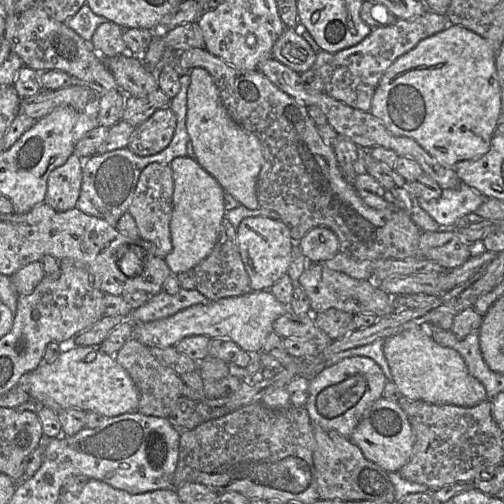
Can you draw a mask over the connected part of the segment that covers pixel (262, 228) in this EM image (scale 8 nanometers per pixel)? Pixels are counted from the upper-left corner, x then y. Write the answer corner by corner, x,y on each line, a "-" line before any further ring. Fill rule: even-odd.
266,217
244,218
236,229
240,256
249,276
251,291
270,290
288,272
295,242
281,220

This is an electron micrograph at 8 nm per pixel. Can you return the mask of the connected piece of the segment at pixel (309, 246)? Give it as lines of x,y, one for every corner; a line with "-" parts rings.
315,227
303,236
298,246
308,263
322,263
339,252
339,239
330,229

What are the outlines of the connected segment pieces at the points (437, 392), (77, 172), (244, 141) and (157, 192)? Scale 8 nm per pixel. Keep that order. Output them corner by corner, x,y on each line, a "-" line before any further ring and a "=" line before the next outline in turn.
431,323
405,330
385,339
383,353
392,381
409,400
434,405
472,407
488,399
483,384
468,372
462,356
454,349
436,343
430,335
=
75,154
52,170
47,181
45,203
57,212
65,212
76,207
82,184
84,160
=
190,70
187,91
186,129
193,146
195,160
211,174
225,192
250,210
259,207
257,180
263,165
262,146
252,132
237,124
222,104
218,88
207,70
=
150,163
140,173
129,213
134,218
139,236
153,246
156,256
165,259
172,250
170,220
173,209
174,182
170,165

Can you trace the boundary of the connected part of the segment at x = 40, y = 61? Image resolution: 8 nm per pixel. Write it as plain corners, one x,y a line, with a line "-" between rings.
37,2
20,14
6,15
3,36
9,42
11,52
16,53
23,64
31,69
64,71
73,77
73,84
85,84
99,96
119,89
114,76
104,63
104,58
73,29
51,18

